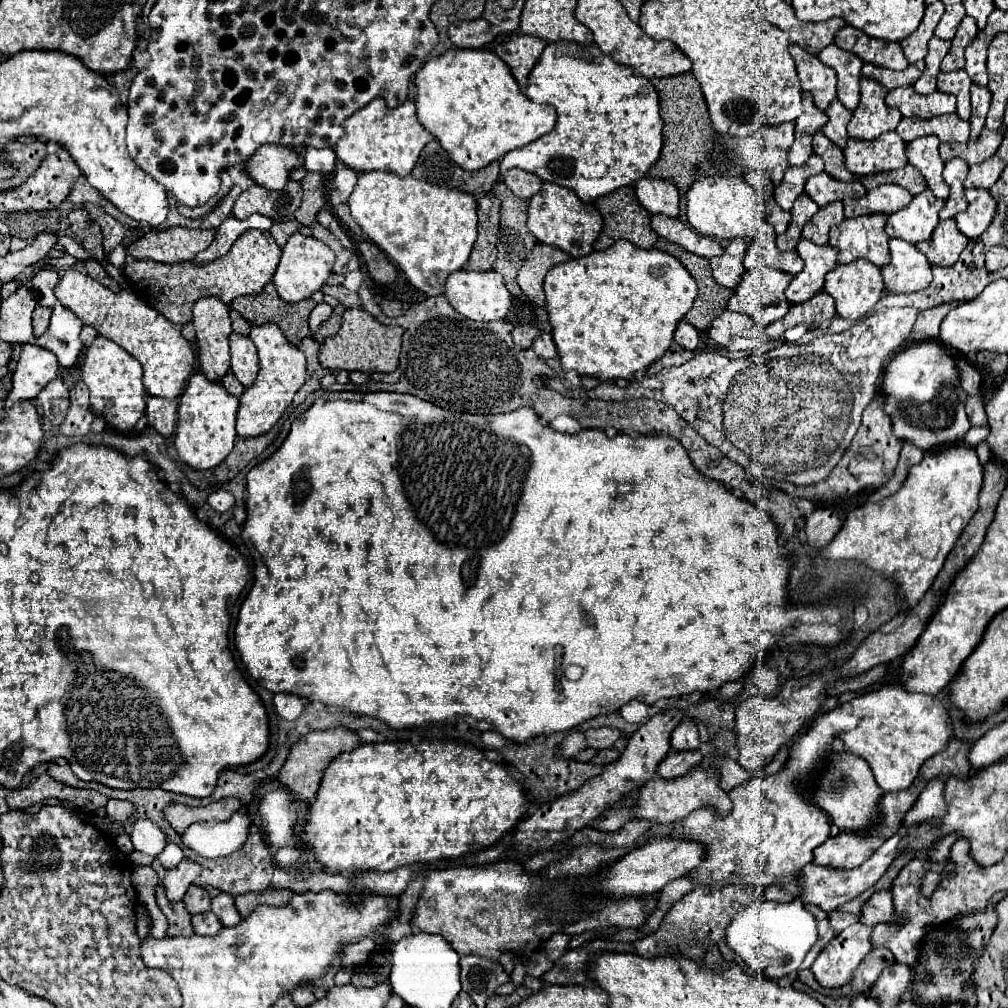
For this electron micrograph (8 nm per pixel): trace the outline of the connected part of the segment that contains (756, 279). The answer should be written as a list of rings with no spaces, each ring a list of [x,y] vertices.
[[[755,268],[755,270],[747,270],[741,278],[741,282],[737,284],[735,288],[735,294],[731,296],[731,300],[727,302],[727,310],[733,310],[733,312],[741,312],[741,314],[747,314],[755,324],[759,324],[761,332],[764,332],[767,324],[771,324],[773,320],[785,316],[791,308],[791,304],[787,302],[785,298],[785,288],[789,286],[789,282],[793,280],[791,274],[785,274],[781,270],[775,270],[775,268]]]

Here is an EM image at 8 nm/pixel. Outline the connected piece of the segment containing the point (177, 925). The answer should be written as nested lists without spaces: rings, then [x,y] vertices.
[[[157,884],[155,898],[157,898],[157,904],[159,904],[161,912],[165,914],[167,922],[169,922],[167,934],[169,934],[169,936],[191,936],[191,934],[193,934],[191,914],[185,910],[183,902],[169,902],[169,900],[165,898],[163,884]]]

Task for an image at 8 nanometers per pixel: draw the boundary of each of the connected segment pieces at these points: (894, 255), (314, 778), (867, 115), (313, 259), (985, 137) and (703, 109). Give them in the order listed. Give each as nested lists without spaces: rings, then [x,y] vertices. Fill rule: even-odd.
[[[891,238],[889,248],[891,262],[881,268],[885,288],[889,292],[917,292],[927,288],[933,274],[925,254],[901,238]]]
[[[333,728],[333,730],[317,730],[317,732],[309,732],[307,736],[301,736],[289,756],[287,756],[287,762],[283,764],[281,768],[281,774],[279,774],[279,782],[283,786],[287,786],[299,800],[303,802],[313,802],[315,796],[317,796],[317,790],[319,790],[319,784],[323,780],[323,774],[325,774],[325,768],[343,752],[351,752],[353,748],[359,746],[359,738],[355,732],[349,732],[345,728]]]
[[[861,78],[861,102],[853,112],[847,126],[851,138],[873,140],[883,132],[895,130],[901,122],[901,112],[897,108],[885,106],[885,96],[889,90],[871,78]]]
[[[297,232],[289,238],[289,242],[283,248],[281,262],[273,276],[273,284],[285,302],[301,302],[325,284],[325,280],[331,274],[333,262],[335,262],[335,254],[327,244],[323,244],[313,236],[303,236]]]
[[[983,128],[979,140],[975,140],[975,142],[969,140],[965,144],[949,144],[947,142],[947,144],[939,146],[939,152],[945,162],[951,158],[963,158],[967,164],[979,164],[997,152],[997,148],[1001,146],[1001,140],[1003,140],[1001,132]]]
[[[691,72],[669,76],[669,78],[653,78],[651,80],[661,102],[661,118],[663,118],[663,150],[659,160],[647,172],[647,178],[663,178],[673,182],[679,188],[681,200],[685,200],[687,190],[697,178],[705,176],[735,176],[743,178],[745,170],[735,162],[735,140],[727,136],[719,136],[707,114],[707,104],[701,94],[699,82]]]

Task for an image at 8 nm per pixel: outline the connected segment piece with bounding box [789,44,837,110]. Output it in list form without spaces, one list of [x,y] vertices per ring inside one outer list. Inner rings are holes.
[[[791,44],[789,52],[797,64],[797,74],[801,82],[801,90],[813,94],[813,102],[819,110],[825,110],[831,100],[837,98],[837,78],[835,72],[821,64],[817,56],[807,54],[801,46]]]

